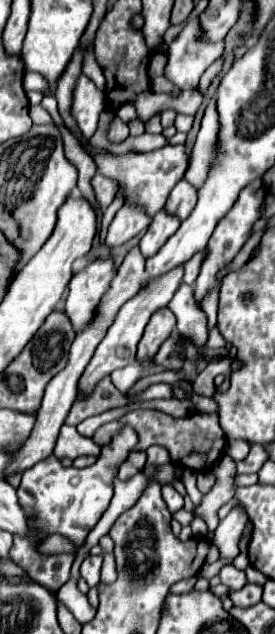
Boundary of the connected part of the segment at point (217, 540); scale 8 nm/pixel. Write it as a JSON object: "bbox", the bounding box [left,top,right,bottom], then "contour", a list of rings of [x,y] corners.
{"bbox":[212,510,248,560],"contour":[[[232,510],[224,520],[220,520],[218,528],[212,534],[212,544],[218,548],[222,560],[234,560],[238,556],[238,540],[246,522],[248,516],[244,510]]]}

